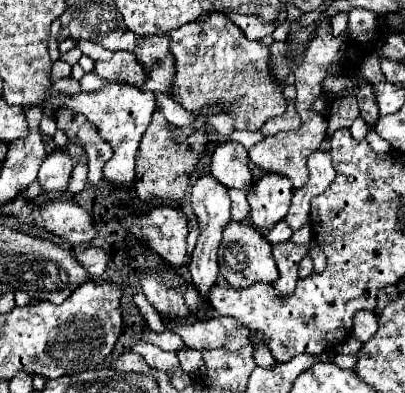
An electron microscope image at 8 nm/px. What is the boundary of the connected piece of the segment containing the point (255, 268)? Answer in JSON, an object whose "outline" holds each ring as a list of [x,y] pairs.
{"outline":[[[229,222],[223,230],[223,240],[219,246],[219,274],[233,288],[247,288],[255,282],[275,282],[279,278],[279,270],[275,258],[271,256],[271,244],[267,244],[265,236],[247,222]]]}

